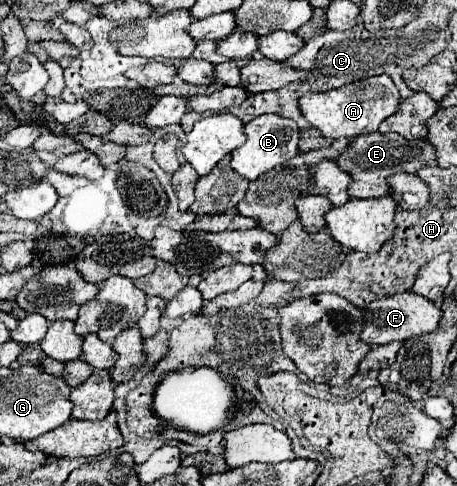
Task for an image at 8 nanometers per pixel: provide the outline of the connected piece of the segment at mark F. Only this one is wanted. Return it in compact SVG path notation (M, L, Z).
M401 292L401 294L385 296L381 300L375 300L375 302L367 304L365 314L363 314L361 340L365 340L371 346L389 344L393 340L407 340L411 336L433 332L437 328L439 320L441 320L441 310L431 300L425 300L419 294Z

